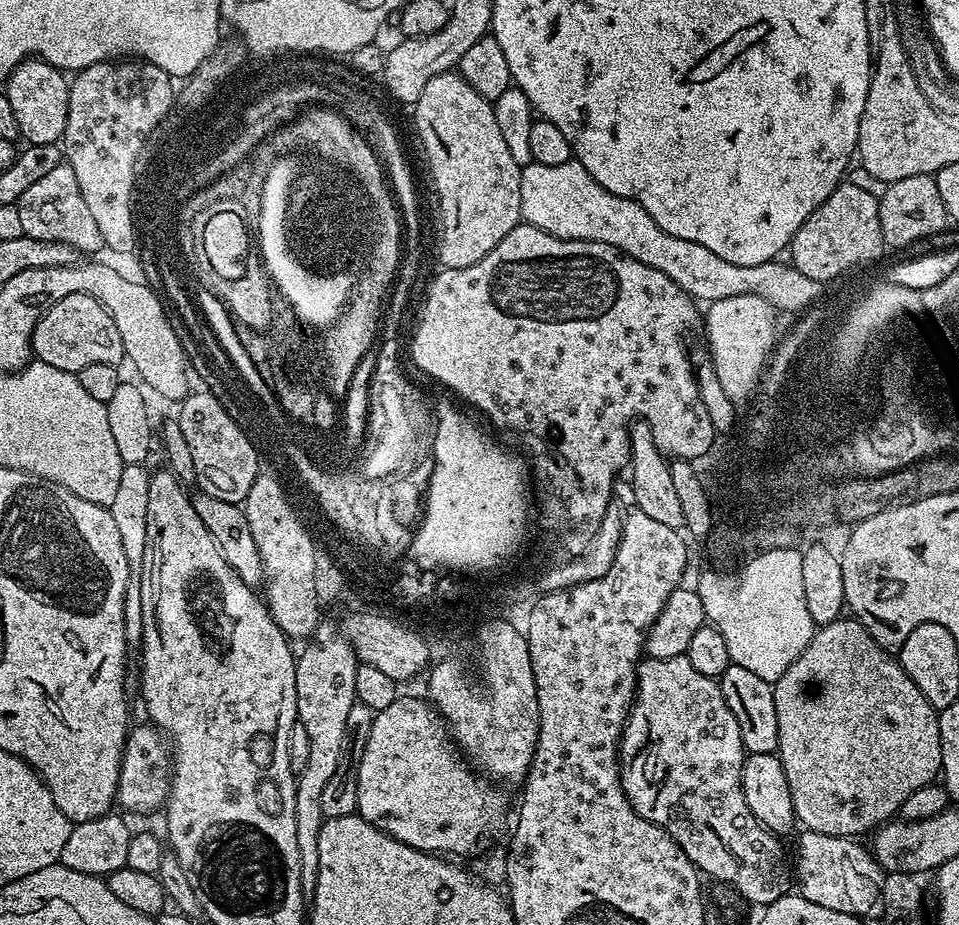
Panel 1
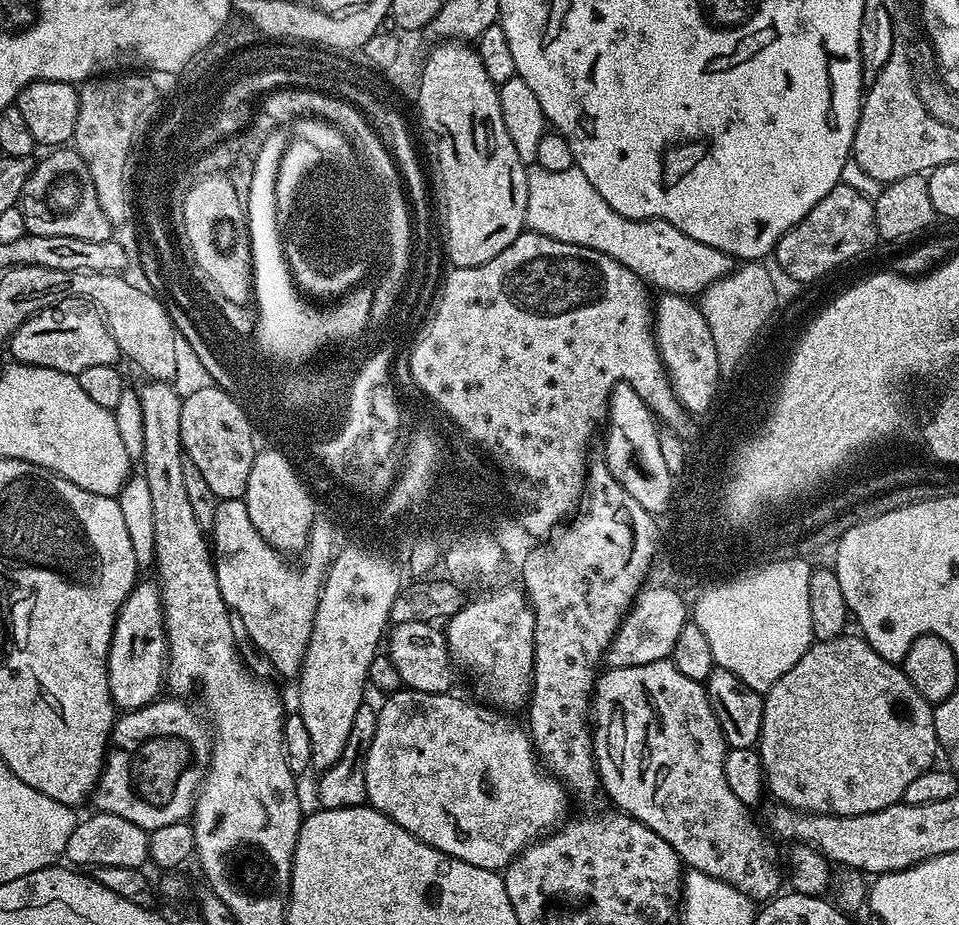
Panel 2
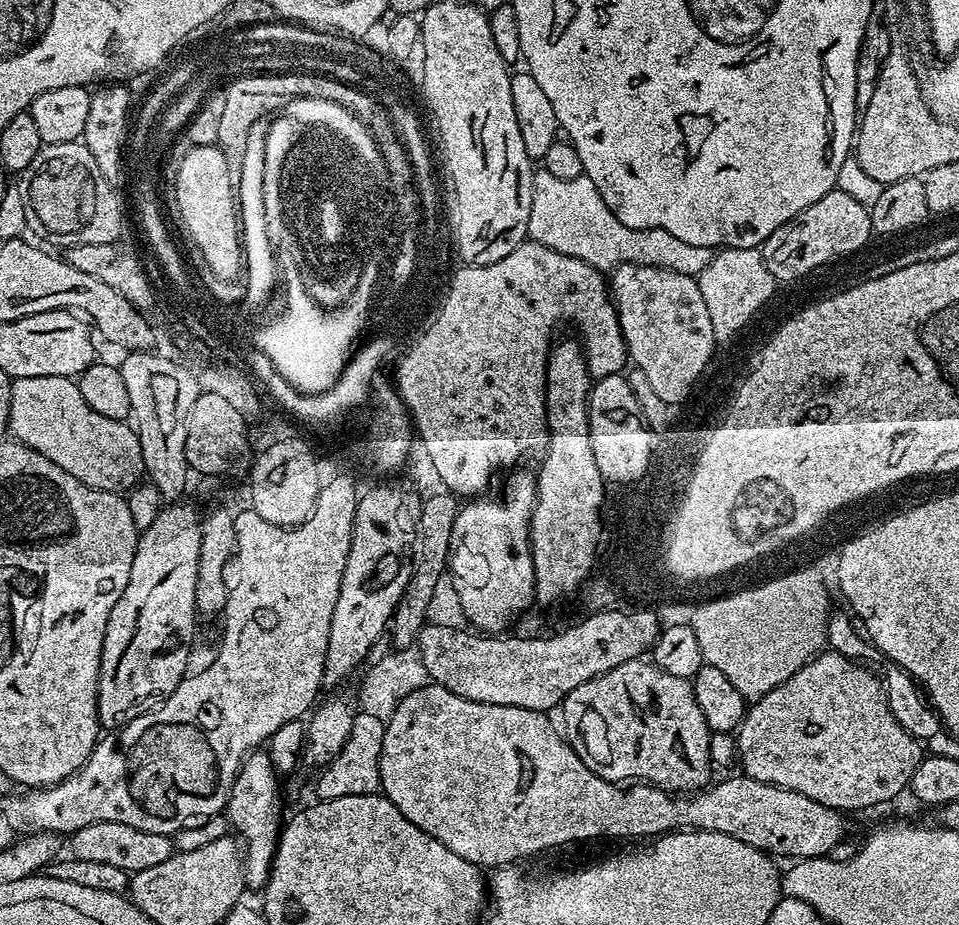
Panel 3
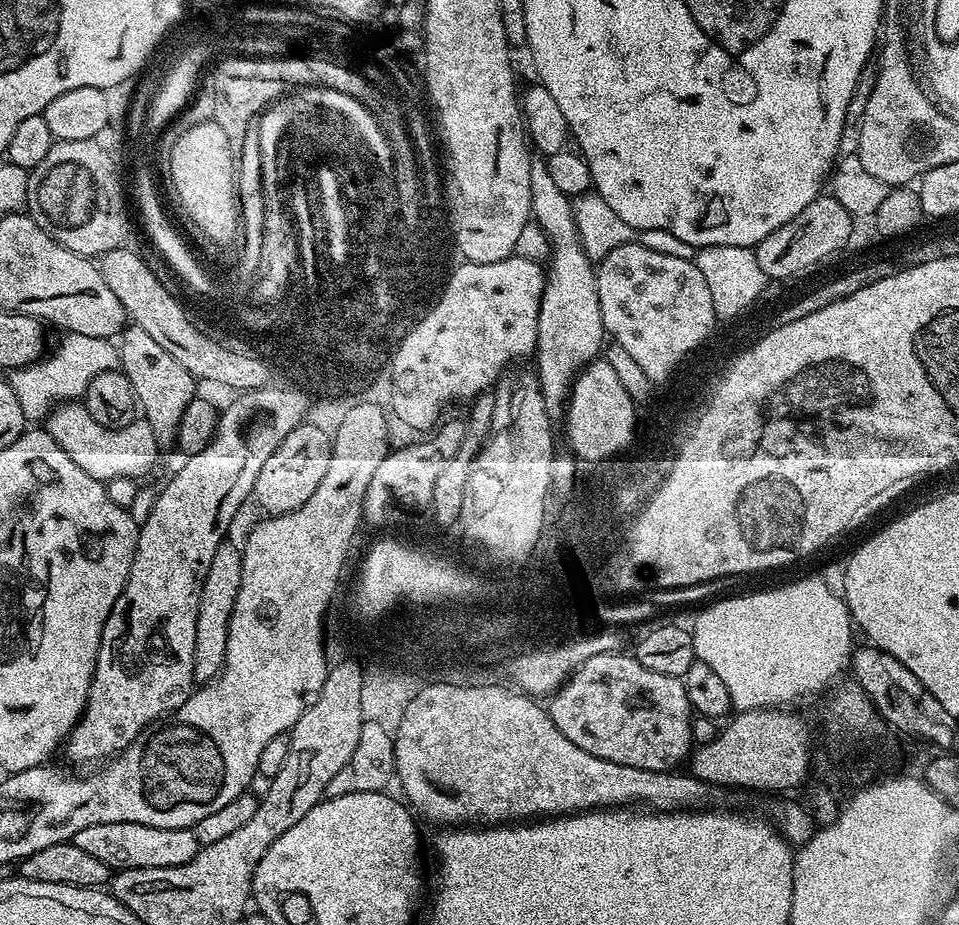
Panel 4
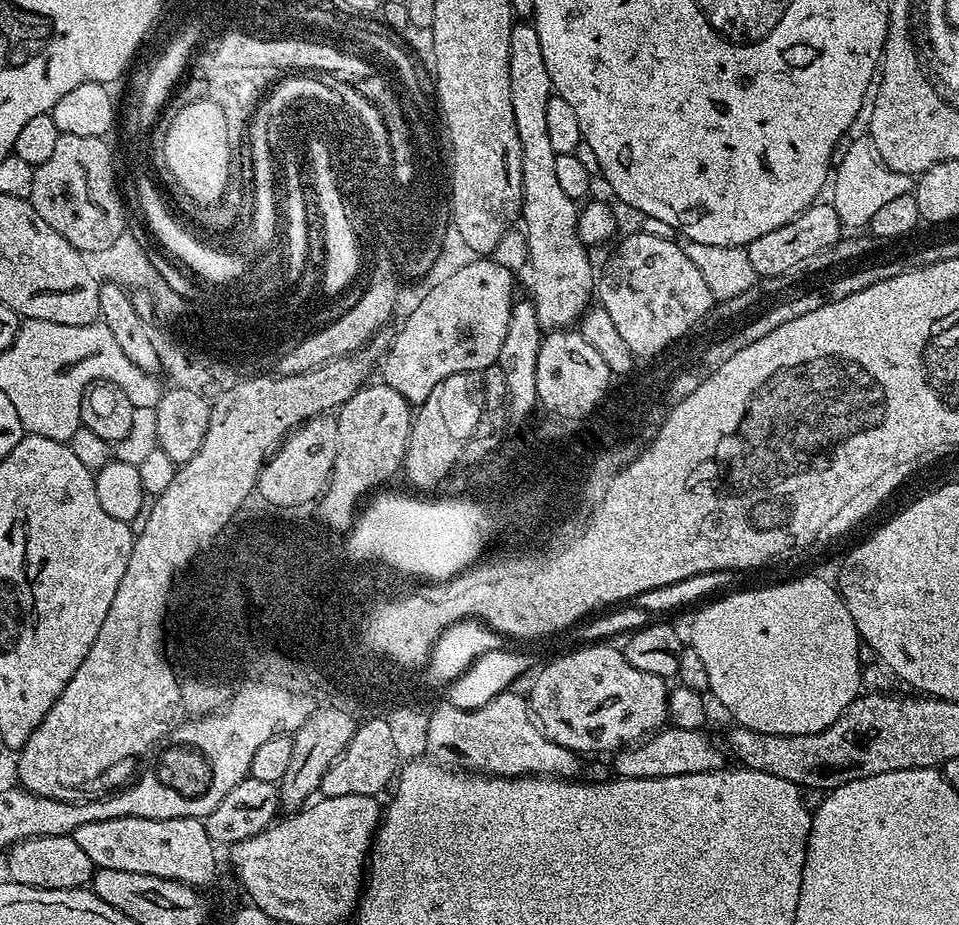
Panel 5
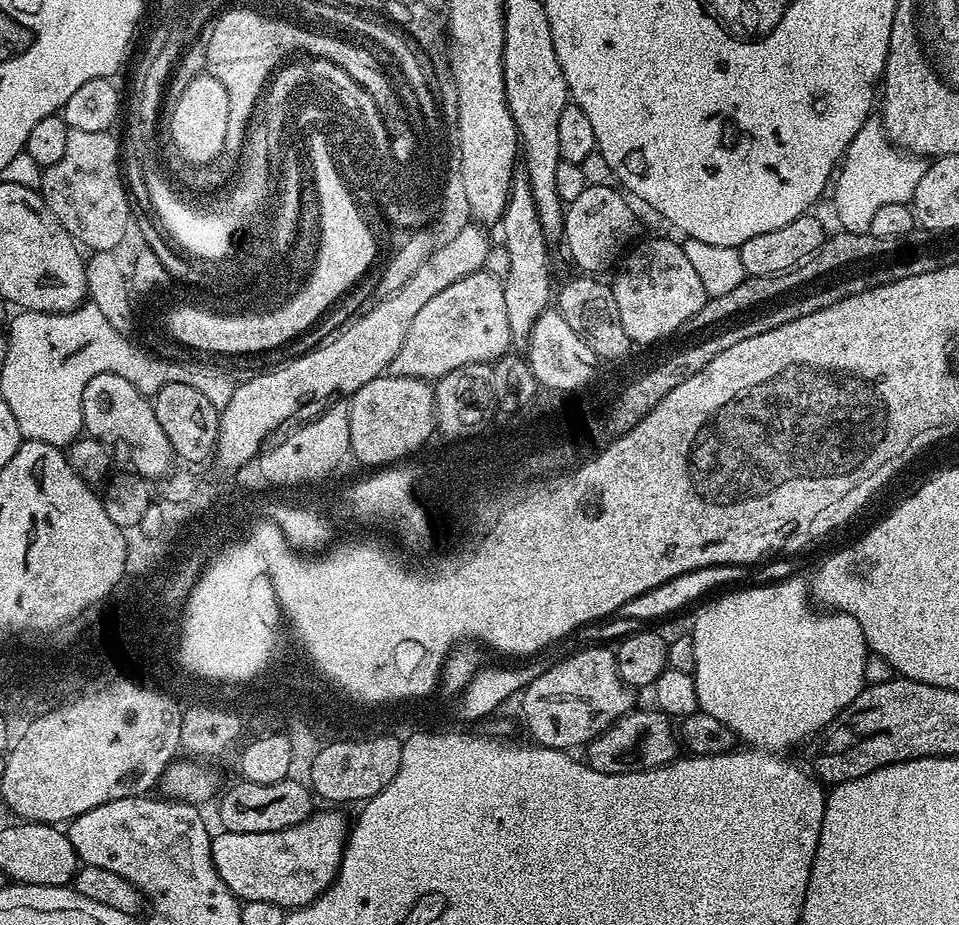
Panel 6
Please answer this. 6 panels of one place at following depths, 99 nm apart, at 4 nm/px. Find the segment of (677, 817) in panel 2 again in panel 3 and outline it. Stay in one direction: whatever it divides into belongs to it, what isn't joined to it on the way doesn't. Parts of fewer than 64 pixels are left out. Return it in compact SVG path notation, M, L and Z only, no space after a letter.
M647 659L614 666L614 670L582 682L565 698L563 712L563 731L569 746L602 778L613 782L647 782L673 794L699 793L713 779L714 765L710 758L713 731L702 714L702 706L698 706L698 698L694 698L691 680L674 678L674 674L666 674L666 670Z

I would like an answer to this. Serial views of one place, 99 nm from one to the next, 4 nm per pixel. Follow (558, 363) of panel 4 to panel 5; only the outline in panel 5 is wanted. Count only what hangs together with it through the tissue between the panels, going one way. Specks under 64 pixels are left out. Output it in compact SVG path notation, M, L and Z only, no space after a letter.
M516 22L512 25L512 33L510 34L510 103L514 105L514 126L518 126L518 142L522 142L522 207L520 214L522 217L522 231L526 239L528 239L528 268L532 272L532 293L531 297L536 306L536 313L540 322L541 329L544 330L568 330L573 327L588 311L594 300L594 289L597 287L597 277L592 277L592 260L588 257L589 249L580 241L580 235L576 227L578 226L578 218L580 217L580 208L577 201L566 198L558 177L556 177L556 151L554 146L550 146L550 136L546 134L546 106L553 96L552 83L550 82L550 74L546 70L546 60L542 58L542 44L538 42L538 34L536 33L536 25L531 22Z

